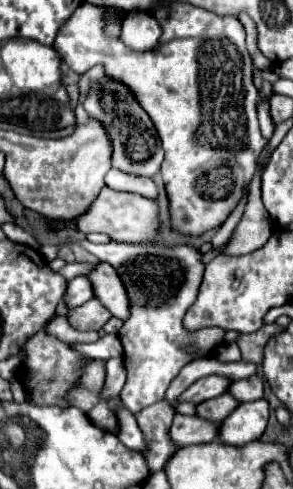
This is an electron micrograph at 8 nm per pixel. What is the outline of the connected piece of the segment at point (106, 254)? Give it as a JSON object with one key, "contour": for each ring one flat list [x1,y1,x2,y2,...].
{"contour":[[109,242,109,244,91,244,91,254,99,260,115,266,117,274,127,288,131,310,129,318,123,320,121,330,117,332,123,346,123,360,127,368,127,382,121,390,121,400,125,408,133,414,151,406,153,402,165,396,169,382,179,374,179,370,193,362,193,356,185,350,185,342,197,346,197,354,213,354,225,338,221,328,201,328,185,330,183,316,187,308,197,298,201,276,205,270,203,254,191,244,181,246,147,246,133,242]]}

